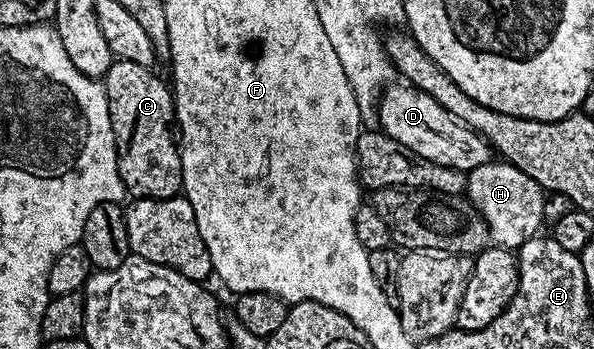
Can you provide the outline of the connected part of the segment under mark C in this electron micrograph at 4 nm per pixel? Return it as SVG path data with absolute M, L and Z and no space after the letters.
M116 59L105 74L103 85L109 98L109 119L117 145L117 171L125 185L126 195L133 198L176 198L181 189L181 152L175 134L169 131L175 122L173 92L168 81L153 74L150 67L131 64L131 60Z

